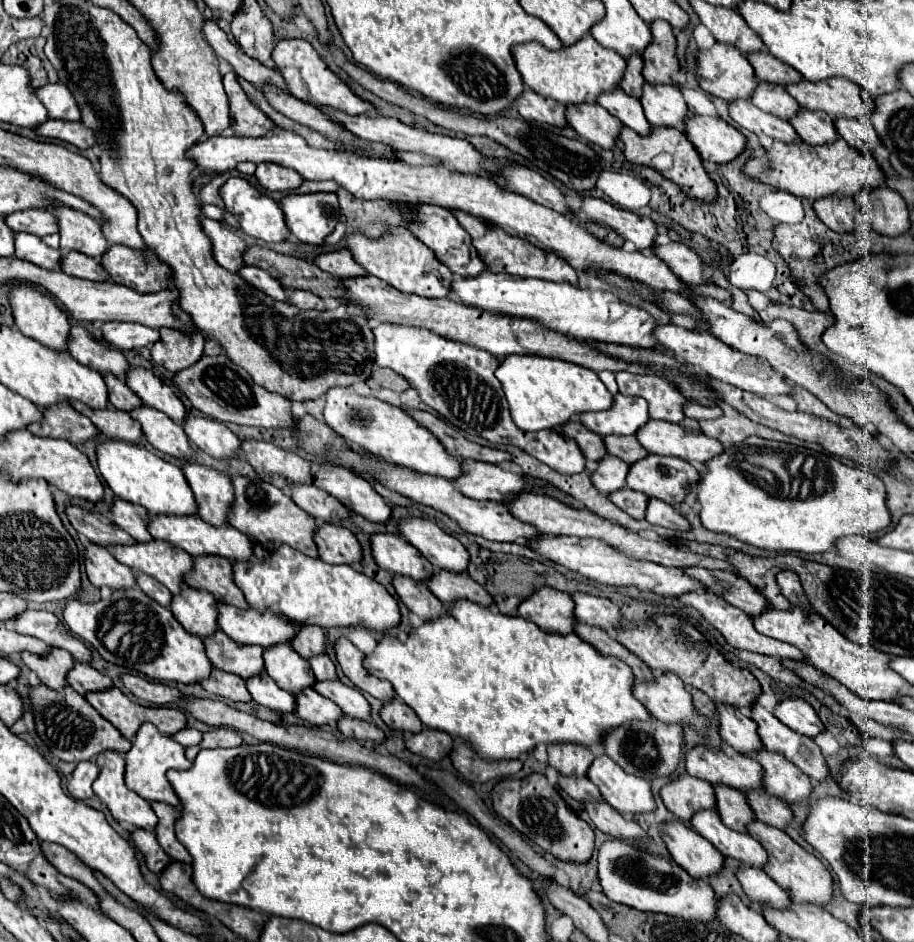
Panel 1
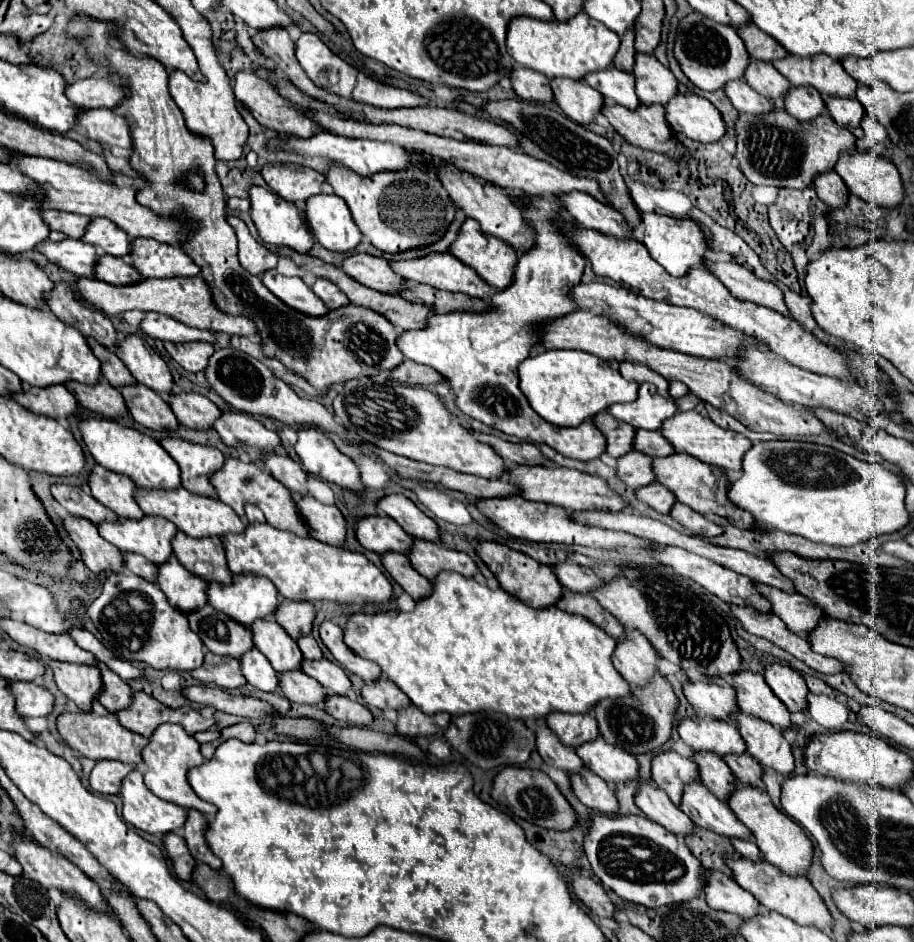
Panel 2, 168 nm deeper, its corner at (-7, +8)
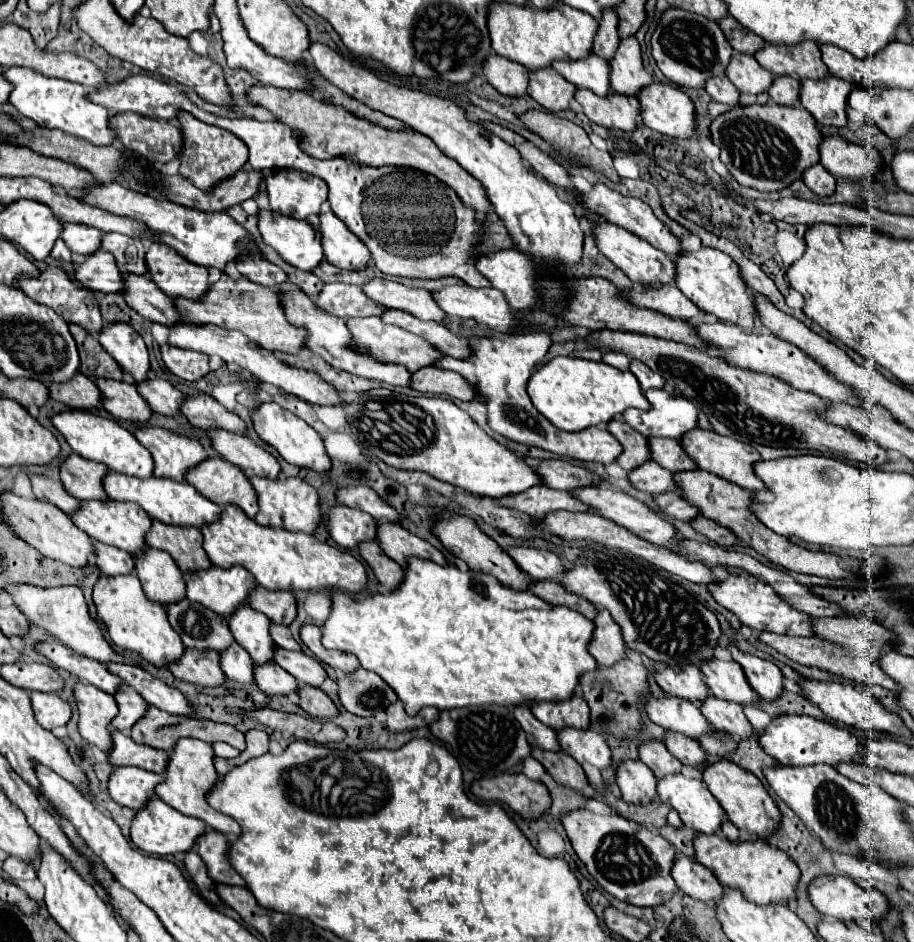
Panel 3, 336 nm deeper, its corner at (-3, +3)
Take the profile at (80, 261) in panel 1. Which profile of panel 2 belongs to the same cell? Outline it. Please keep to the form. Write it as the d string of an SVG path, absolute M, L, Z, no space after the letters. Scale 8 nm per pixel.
M100 256L96 264L96 278L102 282L114 284L114 286L126 286L126 284L136 284L136 280L144 280L144 276L132 268L124 258L114 258L114 256Z

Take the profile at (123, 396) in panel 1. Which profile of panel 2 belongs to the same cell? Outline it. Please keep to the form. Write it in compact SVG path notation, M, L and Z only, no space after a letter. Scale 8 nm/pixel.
M88 338L88 344L90 344L94 356L102 364L102 370L100 370L102 378L106 378L116 388L122 388L122 386L128 386L128 384L136 384L134 376L130 376L128 368L122 364L122 360L114 352L110 352L108 348L104 348L102 344L98 344L92 338Z

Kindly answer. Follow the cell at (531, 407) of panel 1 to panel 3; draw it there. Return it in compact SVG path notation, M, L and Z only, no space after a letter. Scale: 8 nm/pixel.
M554 357L544 363L528 381L528 395L534 407L562 431L582 431L590 425L604 425L628 407L648 409L640 383L630 371L618 371L606 363L580 357Z

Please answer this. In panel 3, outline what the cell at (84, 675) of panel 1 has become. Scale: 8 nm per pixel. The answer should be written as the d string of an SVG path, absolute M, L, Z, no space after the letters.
M124 687L120 689L120 693L114 693L114 699L118 703L118 715L112 719L112 727L114 729L130 729L146 711L148 703L132 689L132 687Z

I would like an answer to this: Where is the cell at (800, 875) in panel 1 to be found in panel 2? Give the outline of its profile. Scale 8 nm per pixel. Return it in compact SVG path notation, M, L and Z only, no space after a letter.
M736 782L734 792L728 796L728 806L748 826L748 830L756 838L756 846L760 848L764 860L778 866L782 872L786 872L790 876L798 876L798 874L806 876L810 862L812 862L812 842L808 840L804 830L792 818L788 818L784 812L780 812L772 804L766 790Z

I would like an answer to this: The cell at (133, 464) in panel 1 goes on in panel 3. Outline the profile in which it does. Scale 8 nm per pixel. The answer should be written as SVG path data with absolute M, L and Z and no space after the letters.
M66 411L66 413L54 415L52 423L66 437L68 445L80 457L90 459L90 461L100 461L110 471L130 475L130 477L148 479L154 475L154 461L150 459L148 449L144 445L140 445L140 441L136 441L136 437L130 431L126 431L124 427L120 427L118 423L114 423L106 417L94 415L90 411Z

